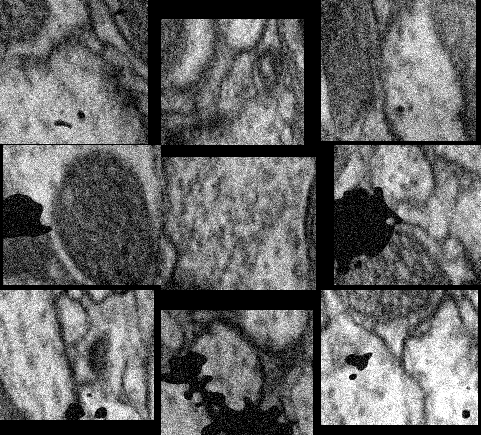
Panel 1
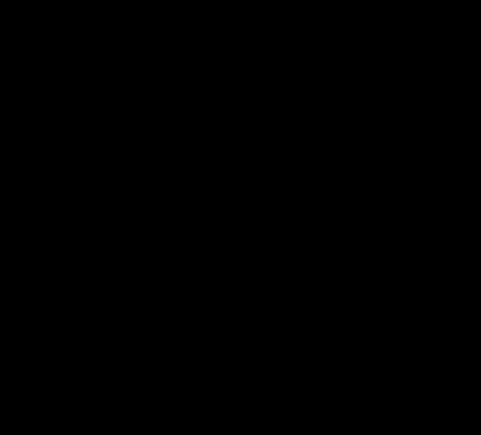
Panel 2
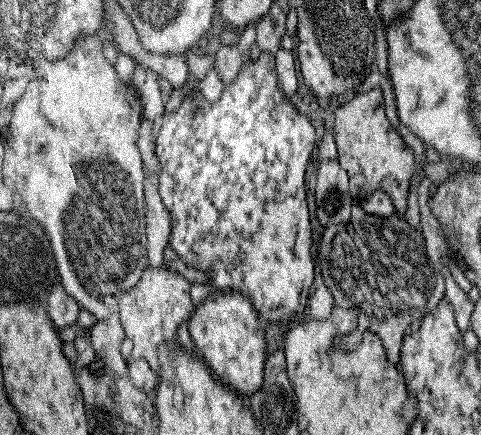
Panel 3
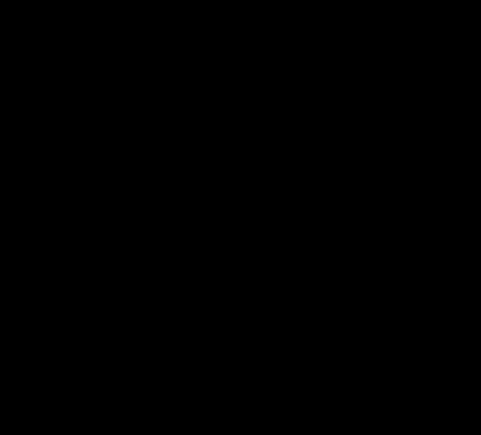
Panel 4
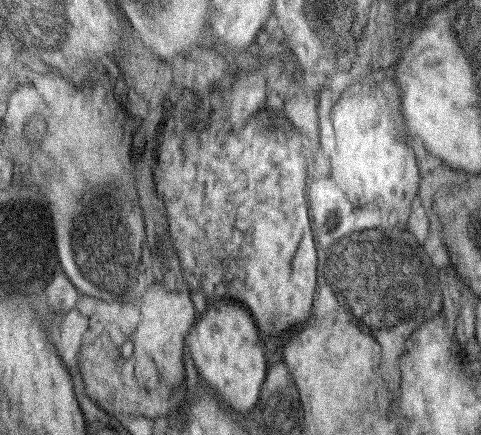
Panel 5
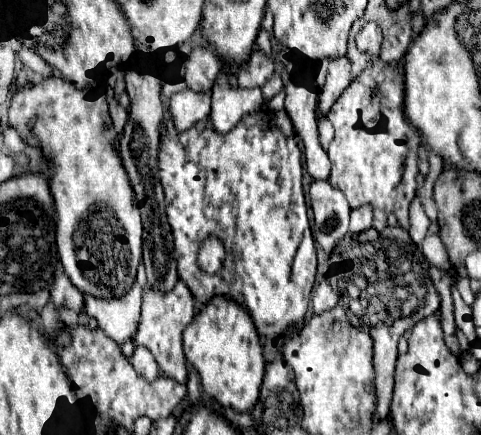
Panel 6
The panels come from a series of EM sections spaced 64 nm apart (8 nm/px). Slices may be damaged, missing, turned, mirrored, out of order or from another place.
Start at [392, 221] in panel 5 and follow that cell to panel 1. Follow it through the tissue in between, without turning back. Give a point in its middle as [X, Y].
[400, 172]

